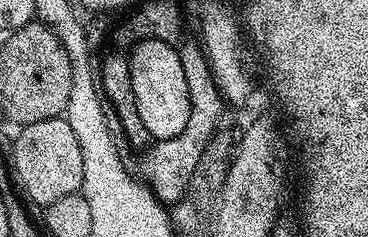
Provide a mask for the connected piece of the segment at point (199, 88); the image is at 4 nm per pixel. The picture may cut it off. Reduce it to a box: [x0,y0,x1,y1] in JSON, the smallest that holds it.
[140,42,226,205]

